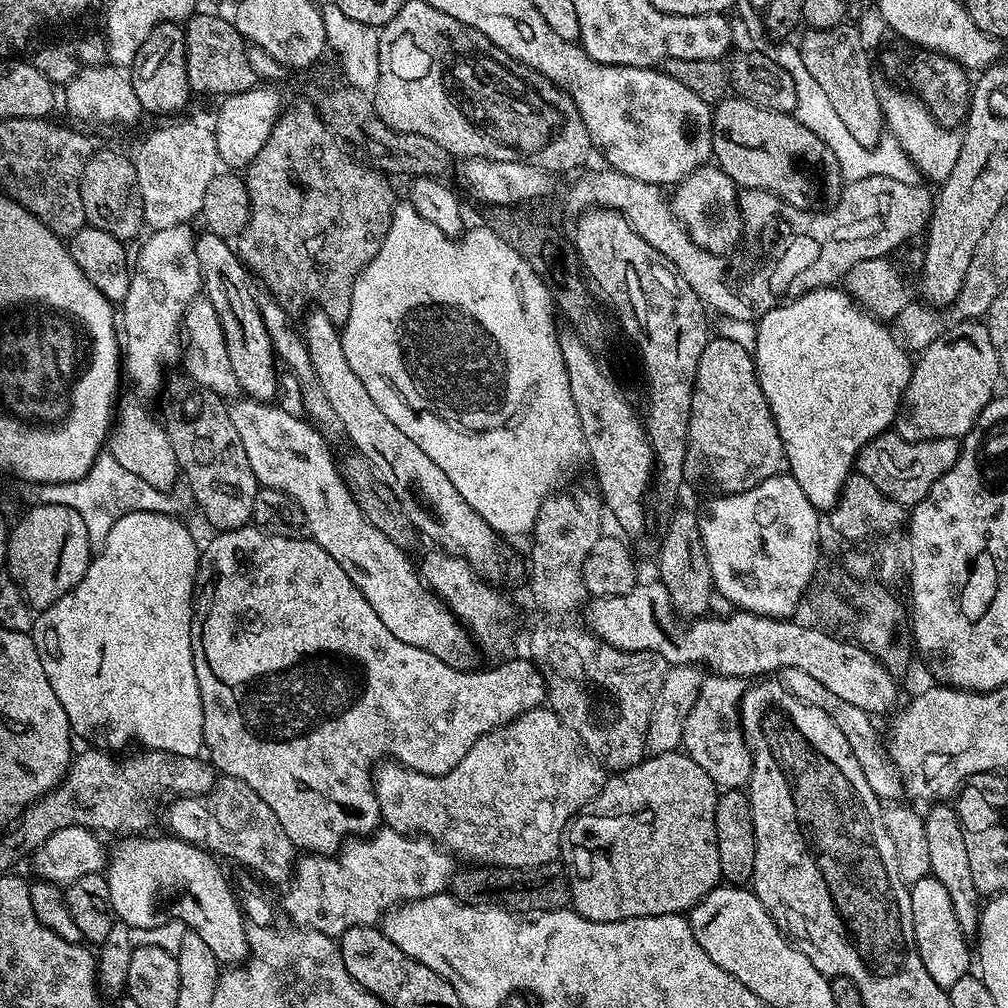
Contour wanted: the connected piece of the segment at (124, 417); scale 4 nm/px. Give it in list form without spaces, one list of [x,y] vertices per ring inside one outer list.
[[[128,396],[123,400],[124,397],[118,404],[118,423],[107,441],[107,451],[118,466],[130,470],[130,474],[142,478],[142,482],[154,486],[159,492],[167,493],[176,476],[178,480],[181,475],[174,446],[170,446],[167,427],[152,420],[151,414],[134,397]]]

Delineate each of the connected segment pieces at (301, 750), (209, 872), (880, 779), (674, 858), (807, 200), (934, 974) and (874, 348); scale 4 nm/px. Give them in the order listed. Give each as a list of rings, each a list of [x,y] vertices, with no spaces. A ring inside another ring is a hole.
[[[255,526],[233,528],[216,534],[216,537],[209,542],[208,549],[205,552],[203,549],[198,560],[194,595],[192,597],[192,661],[194,662],[194,674],[198,678],[198,690],[202,702],[202,726],[204,727],[204,748],[206,749],[207,759],[217,773],[246,782],[246,786],[250,786],[250,790],[254,790],[258,794],[258,798],[262,798],[262,802],[266,802],[266,806],[270,806],[270,810],[274,810],[274,815],[278,817],[278,822],[282,822],[282,830],[286,830],[286,838],[290,838],[293,848],[303,850],[308,854],[326,854],[330,848],[337,853],[339,849],[335,845],[335,841],[339,833],[345,833],[349,838],[364,838],[381,827],[380,807],[378,806],[378,798],[374,787],[374,769],[385,758],[391,758],[395,763],[403,764],[404,767],[412,768],[414,771],[427,776],[445,776],[450,770],[454,770],[454,766],[458,766],[458,762],[462,762],[462,758],[466,758],[466,754],[470,754],[470,750],[474,746],[474,742],[478,742],[478,738],[482,738],[488,732],[493,732],[495,728],[503,728],[505,724],[512,723],[521,713],[531,712],[532,709],[541,707],[546,700],[544,679],[531,659],[523,659],[512,660],[509,664],[500,664],[497,668],[490,669],[489,672],[468,672],[472,670],[461,670],[459,667],[442,662],[437,656],[422,650],[418,646],[394,638],[394,634],[390,634],[390,630],[386,630],[382,618],[378,618],[374,606],[370,606],[370,602],[366,602],[362,590],[358,590],[355,582],[348,577],[346,570],[342,570],[342,566],[338,566],[338,562],[334,562],[334,558],[330,558],[330,554],[326,554],[326,550],[322,550],[322,546],[318,546],[316,541],[311,538],[275,536],[273,532],[265,532]]]
[[[168,834],[152,838],[138,838],[140,836],[124,836],[112,850],[109,851],[106,864],[107,884],[110,886],[112,911],[115,917],[129,929],[150,930],[164,925],[170,920],[179,920],[186,924],[206,943],[210,952],[216,953],[216,948],[248,948],[248,928],[240,928],[240,944],[232,944],[232,908],[239,905],[233,896],[227,880],[224,878],[215,857],[203,848],[185,842]]]
[[[782,668],[778,673],[779,683],[783,684],[786,691],[794,694],[802,702],[810,706],[818,706],[846,734],[846,742],[850,742],[850,750],[854,750],[854,758],[858,758],[858,766],[862,766],[862,774],[866,774],[866,782],[870,782],[870,790],[881,802],[892,802],[896,795],[901,795],[902,785],[900,782],[900,773],[896,771],[895,764],[886,755],[882,747],[882,736],[876,733],[876,728],[872,725],[873,717],[869,713],[858,710],[858,706],[850,706],[850,702],[838,698],[831,690],[826,690],[822,682],[818,682],[811,674],[806,674],[803,670],[797,668]]]
[[[683,751],[658,752],[649,755],[640,761],[644,768],[640,767],[640,772],[648,776],[640,776],[640,784],[644,784],[644,804],[640,808],[648,808],[648,812],[640,812],[640,816],[624,816],[624,820],[581,820],[579,816],[569,823],[566,832],[571,834],[572,839],[564,840],[562,844],[562,860],[568,863],[567,875],[570,877],[570,908],[582,918],[590,922],[622,922],[630,918],[646,918],[647,916],[678,916],[692,911],[693,906],[706,894],[710,894],[721,883],[720,863],[718,862],[718,842],[716,841],[716,827],[714,818],[716,817],[716,799],[718,797],[718,786],[712,781],[712,776],[698,766]]]
[[[725,98],[715,105],[712,113],[712,127],[715,129],[712,138],[712,154],[715,163],[723,170],[723,172],[731,178],[736,184],[737,189],[740,190],[755,190],[757,193],[764,194],[769,192],[772,196],[777,196],[780,200],[785,200],[787,207],[792,210],[799,210],[801,212],[822,212],[833,207],[840,200],[840,193],[842,191],[842,177],[839,168],[838,158],[831,152],[829,146],[824,145],[818,138],[818,134],[812,133],[802,126],[800,121],[796,119],[795,115],[778,113],[770,109],[762,109],[757,105],[752,105],[750,101],[741,98]]]
[[[931,874],[922,878],[910,888],[910,910],[914,922],[914,938],[918,946],[918,954],[922,958],[922,966],[926,966],[926,974],[938,982],[945,990],[954,986],[958,978],[969,975],[974,964],[974,952],[968,949],[969,937],[965,936],[962,926],[958,926],[958,918],[954,915],[954,902],[950,902],[950,894],[946,894],[946,886],[938,882]]]
[[[816,288],[797,295],[789,304],[781,303],[770,309],[768,313],[760,317],[756,329],[756,346],[754,349],[754,359],[756,362],[756,373],[762,386],[762,394],[766,394],[766,402],[770,406],[772,416],[778,426],[778,434],[784,443],[786,458],[788,459],[787,471],[797,480],[798,486],[802,488],[803,494],[816,508],[820,514],[831,512],[832,508],[838,502],[840,493],[847,483],[849,476],[854,472],[854,465],[857,456],[867,444],[879,436],[880,433],[889,431],[893,427],[896,419],[896,413],[900,410],[900,402],[904,398],[904,391],[912,377],[914,360],[909,353],[905,352],[897,340],[892,336],[891,331],[879,319],[869,315],[863,308],[857,306],[852,296],[848,292],[836,288]]]

